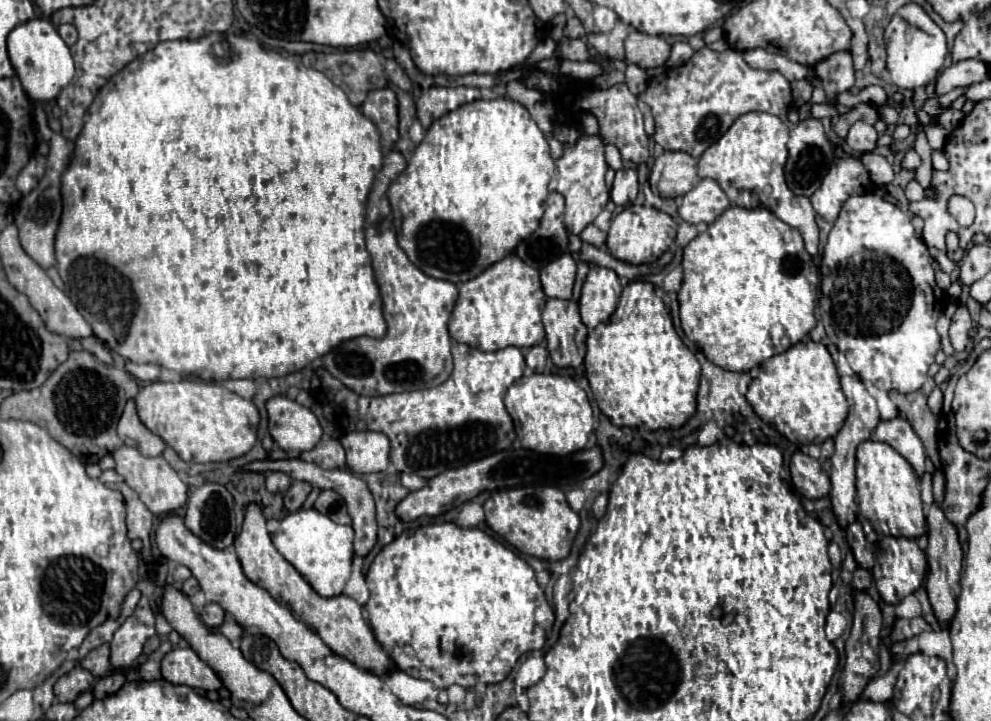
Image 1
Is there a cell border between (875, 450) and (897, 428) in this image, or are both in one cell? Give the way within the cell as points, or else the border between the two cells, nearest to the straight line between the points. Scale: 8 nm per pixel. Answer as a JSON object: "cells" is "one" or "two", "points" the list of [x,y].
{"cells":"two","points":[[873,438],[882,441],[882,443],[888,443],[890,447],[898,451],[914,468],[919,478]]}

